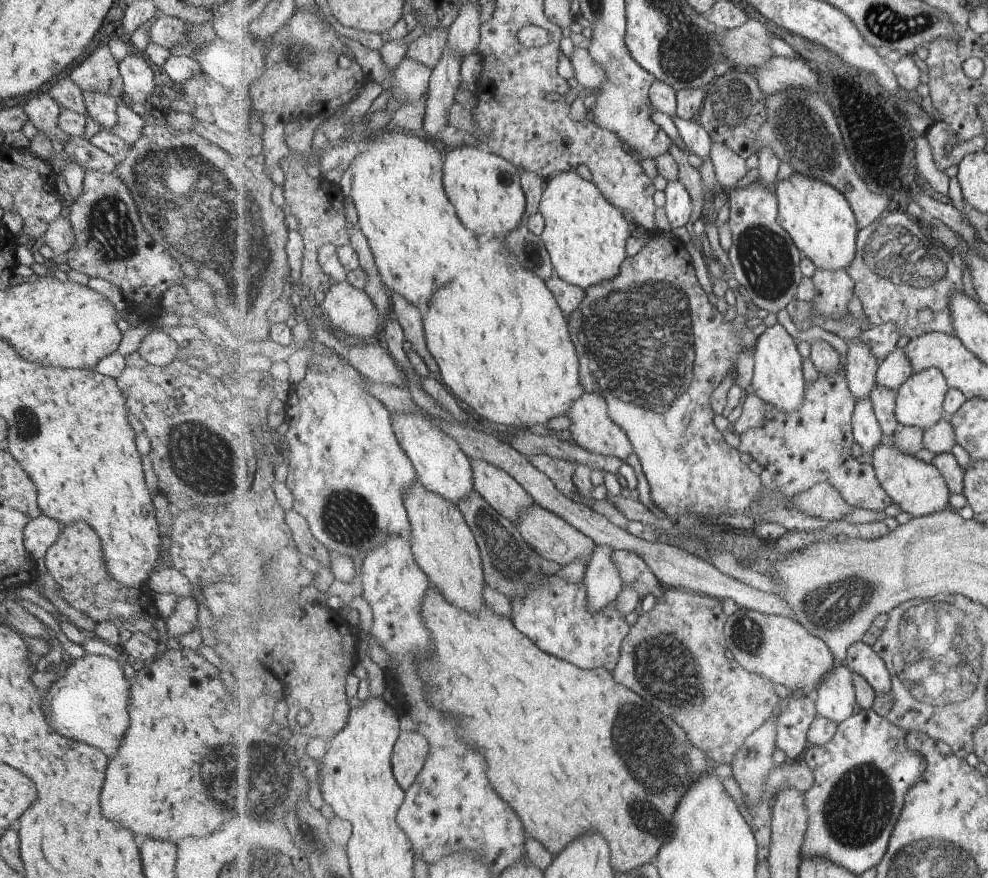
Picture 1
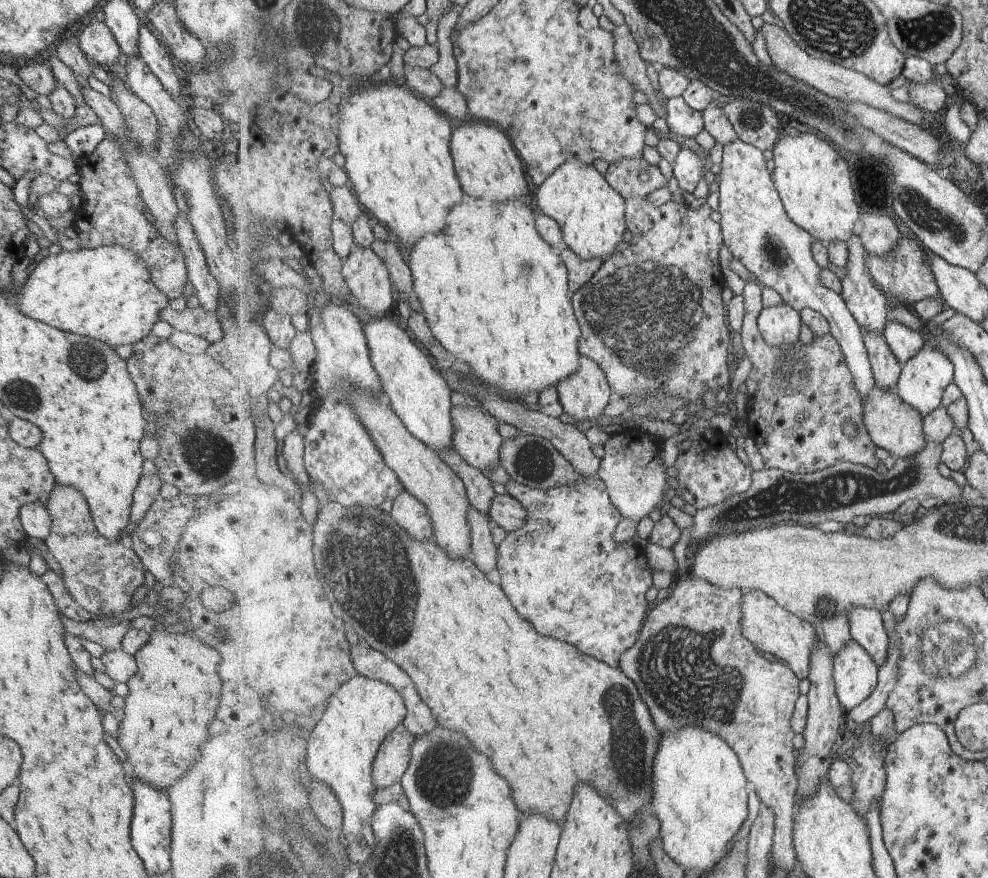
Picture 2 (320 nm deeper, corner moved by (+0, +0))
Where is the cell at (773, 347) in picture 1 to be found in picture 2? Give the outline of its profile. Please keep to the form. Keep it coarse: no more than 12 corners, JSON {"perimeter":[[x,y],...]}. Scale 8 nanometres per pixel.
{"perimeter":[[783,302],[764,308],[758,325],[768,344],[800,338],[799,309]]}

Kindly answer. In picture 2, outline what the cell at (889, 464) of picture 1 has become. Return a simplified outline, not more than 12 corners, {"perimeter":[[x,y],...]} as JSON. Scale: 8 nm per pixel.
{"perimeter":[[876,384],[864,421],[898,460],[926,447],[921,411]]}

